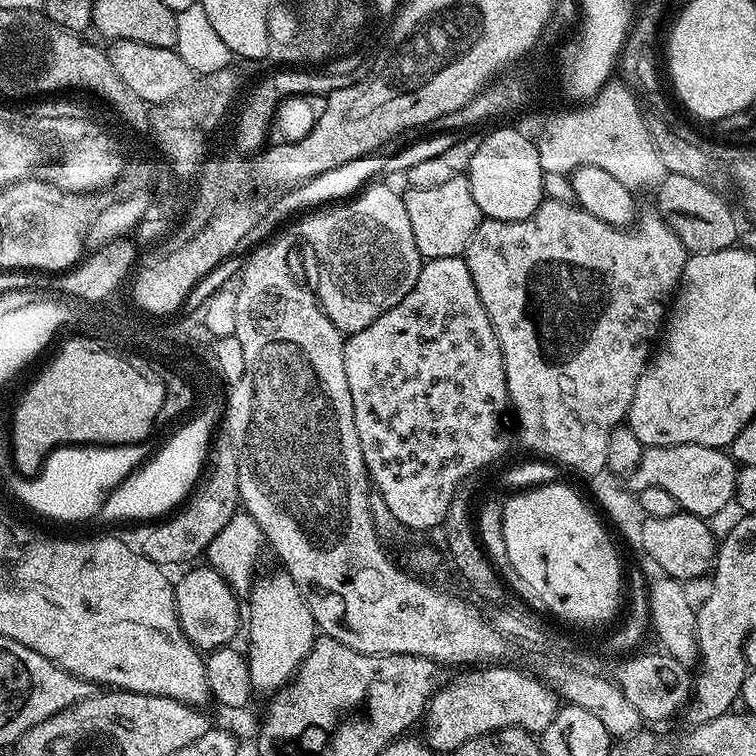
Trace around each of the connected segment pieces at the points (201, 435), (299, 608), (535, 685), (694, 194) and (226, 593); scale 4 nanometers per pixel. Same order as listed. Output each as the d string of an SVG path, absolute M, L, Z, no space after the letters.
M200 412L185 428L180 428L172 437L165 439L154 455L140 465L131 476L128 476L105 500L102 516L108 520L148 520L163 517L171 513L177 506L183 505L189 499L190 493L197 487L206 461L210 455L210 445L213 443L212 427L216 424L216 416L212 412Z
M277 570L273 576L262 576L252 585L250 595L247 597L247 599L249 598L248 604L246 600L246 632L248 628L246 659L250 670L253 693L268 692L267 694L275 694L299 673L301 664L310 655L317 642L318 629L314 614L302 594L302 590L294 582L294 578L290 578L288 572Z
M480 666L468 670L465 676L456 676L447 681L432 695L432 701L422 717L423 739L433 753L451 754L462 742L470 742L470 738L478 738L488 732L500 731L503 728L524 728L528 733L539 734L550 726L556 711L562 707L555 692L544 683L539 675L531 676L520 668L500 668L504 666Z
M667 173L655 193L655 211L664 217L674 234L688 248L689 253L726 250L737 243L736 216L732 208L703 180L686 178L683 174Z
M192 566L187 569L188 573L179 581L175 581L176 589L176 609L178 610L178 618L180 619L180 628L186 634L186 638L201 653L207 654L216 648L223 648L231 645L232 640L236 636L236 631L242 628L242 604L238 601L237 593L233 592L227 580L221 572L216 572L211 566L203 566L204 568L196 568L200 566Z

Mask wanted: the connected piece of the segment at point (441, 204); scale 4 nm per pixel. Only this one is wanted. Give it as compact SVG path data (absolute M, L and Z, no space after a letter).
M458 174L450 178L450 182L442 182L442 186L434 186L430 190L408 188L403 193L403 198L406 215L409 216L410 226L414 230L414 242L425 261L464 256L467 253L468 244L474 238L482 219L467 175Z

